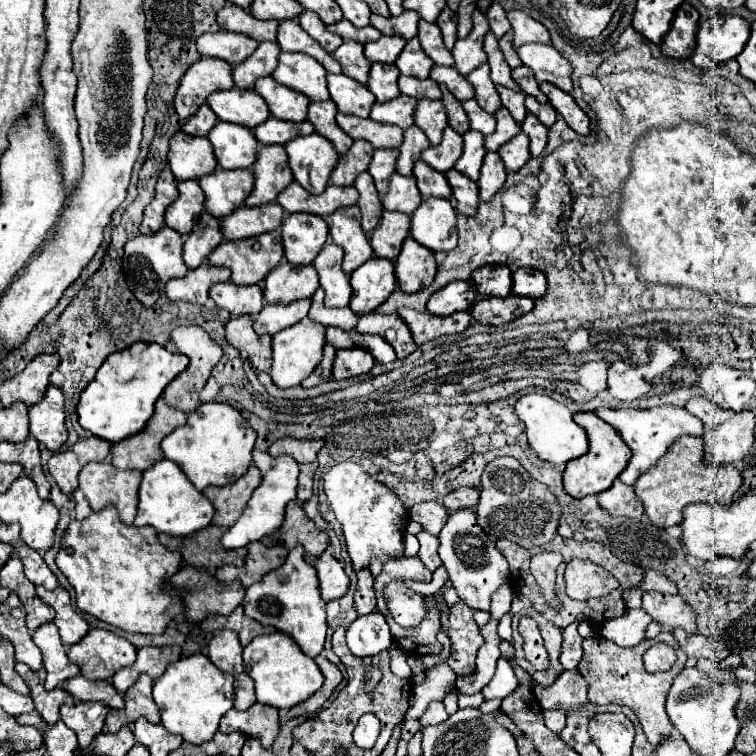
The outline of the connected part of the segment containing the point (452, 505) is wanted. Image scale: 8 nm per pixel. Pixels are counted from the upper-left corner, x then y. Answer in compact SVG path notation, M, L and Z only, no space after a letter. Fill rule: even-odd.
M459 487L451 493L447 493L443 499L443 505L449 511L463 509L463 507L475 507L477 503L479 503L479 489L473 489L473 487Z

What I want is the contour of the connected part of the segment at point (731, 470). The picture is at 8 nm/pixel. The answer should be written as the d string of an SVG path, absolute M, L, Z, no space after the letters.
M681 437L667 457L663 457L655 469L649 469L635 483L635 495L645 507L645 515L659 529L673 527L681 523L681 513L691 503L723 503L735 501L735 493L741 487L741 473L735 465L709 467L703 461L703 441L701 437Z

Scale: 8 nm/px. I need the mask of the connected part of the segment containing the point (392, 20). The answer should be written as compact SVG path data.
M405 11L399 17L381 17L381 15L371 15L371 25L379 31L411 31L411 33L391 33L403 39L413 39L417 31L419 15L415 11Z

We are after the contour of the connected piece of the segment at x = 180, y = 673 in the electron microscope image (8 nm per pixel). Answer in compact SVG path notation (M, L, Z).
M203 653L175 661L153 685L153 699L161 713L161 725L193 745L211 741L221 717L233 707L233 681L231 675L219 671Z

